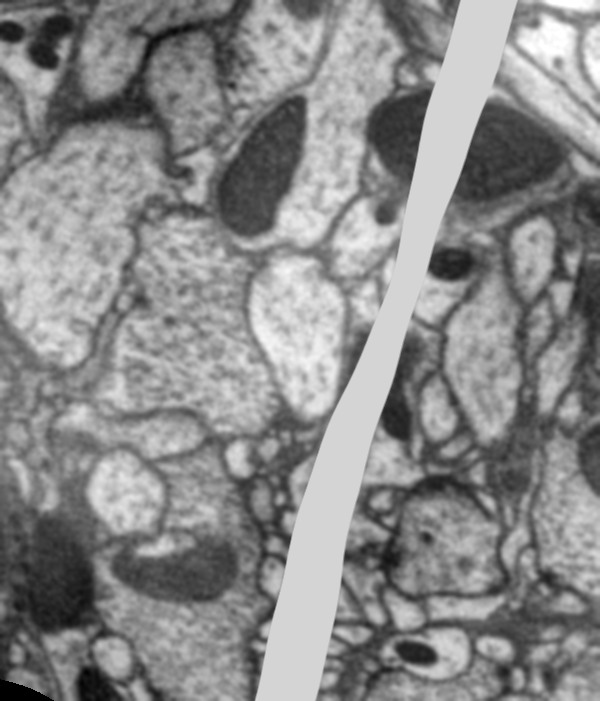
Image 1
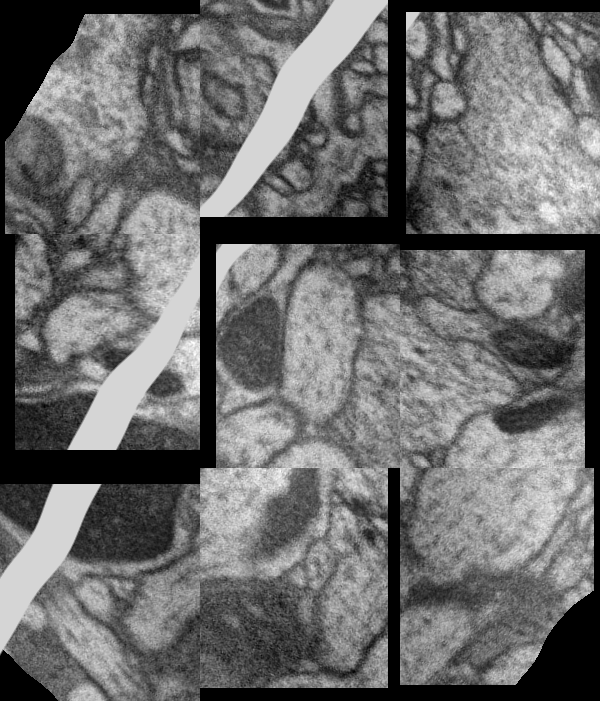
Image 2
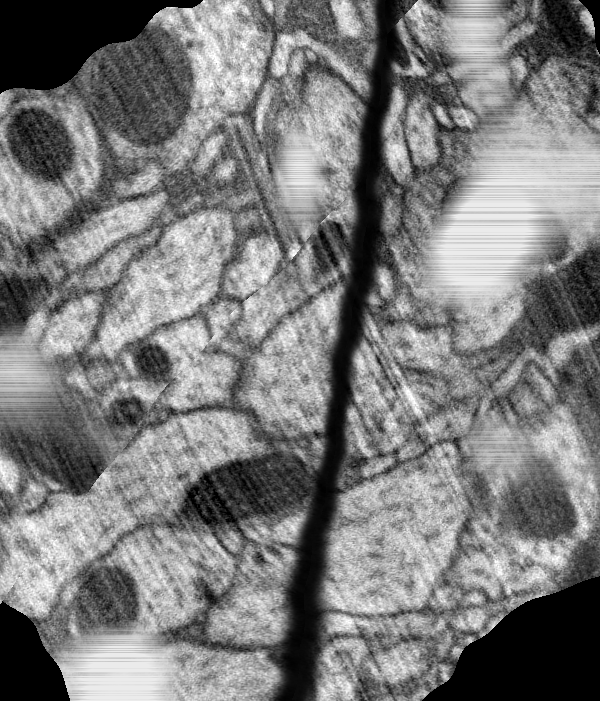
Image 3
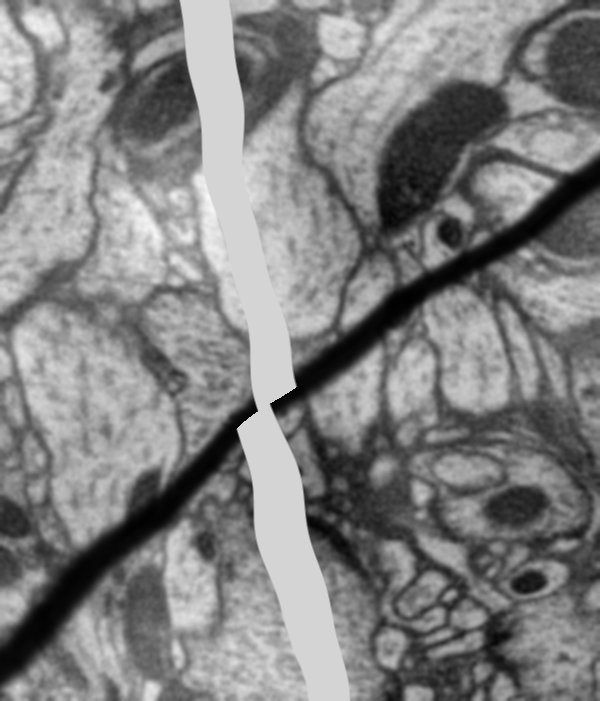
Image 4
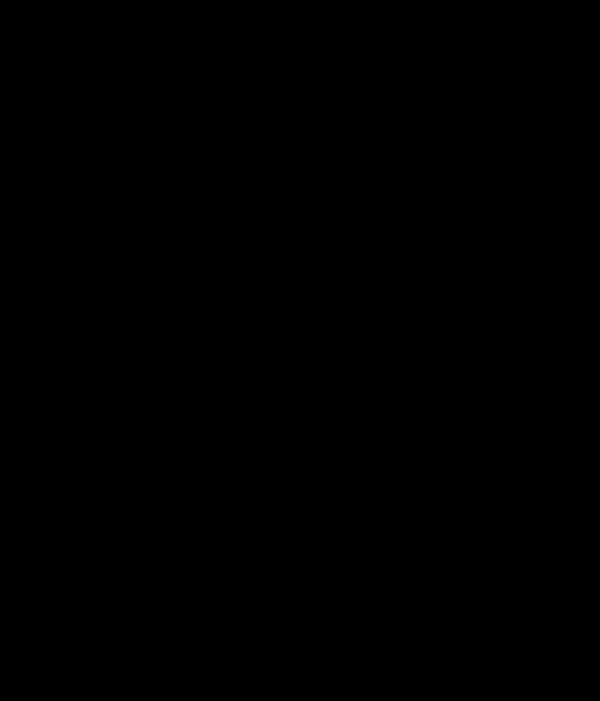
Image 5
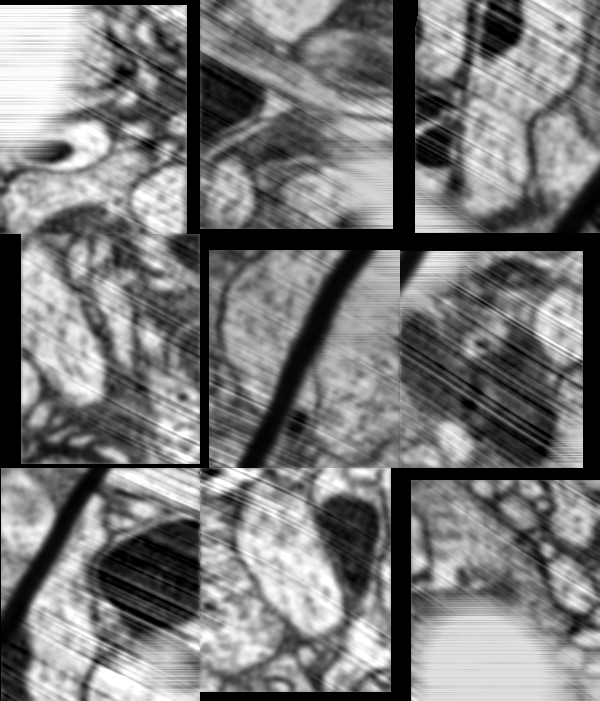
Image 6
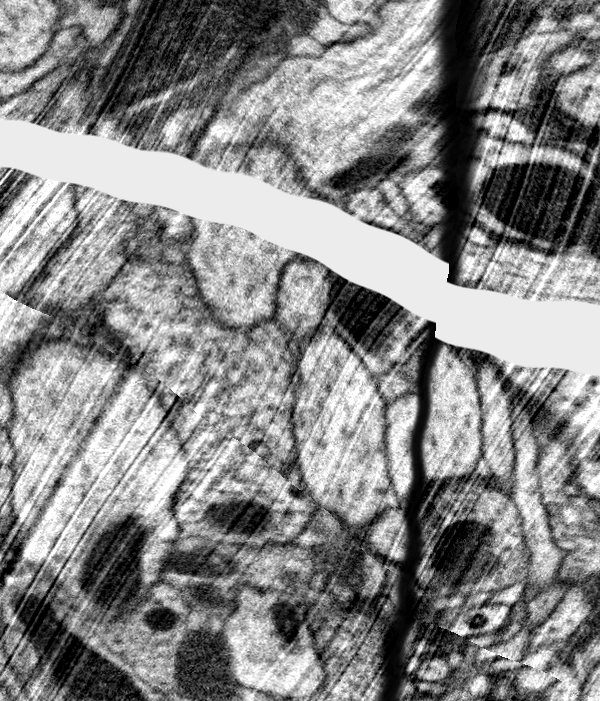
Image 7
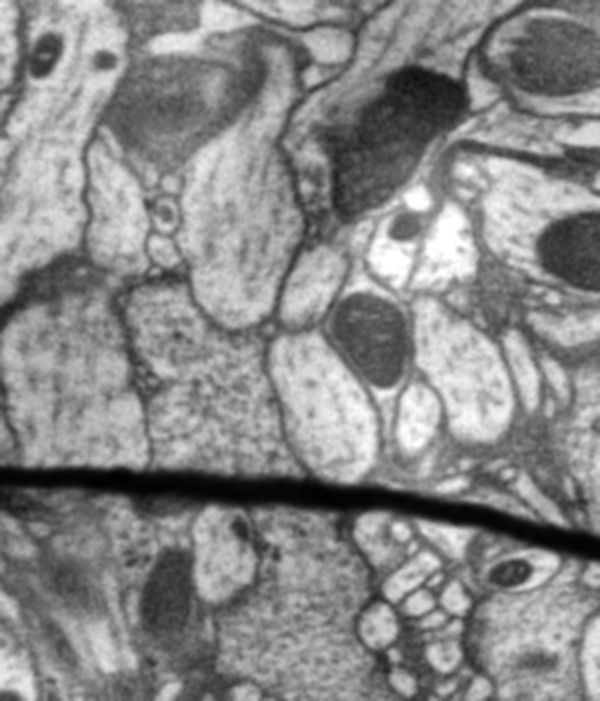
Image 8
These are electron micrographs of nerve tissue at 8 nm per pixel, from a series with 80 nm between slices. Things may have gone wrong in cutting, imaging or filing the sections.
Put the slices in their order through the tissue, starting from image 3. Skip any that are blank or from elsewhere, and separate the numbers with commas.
3, 1, 6, 2, 8, 4, 7

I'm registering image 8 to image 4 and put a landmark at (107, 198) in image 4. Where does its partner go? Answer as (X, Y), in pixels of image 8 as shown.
(101, 194)

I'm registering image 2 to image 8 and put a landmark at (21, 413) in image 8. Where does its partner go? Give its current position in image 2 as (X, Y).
(567, 487)

